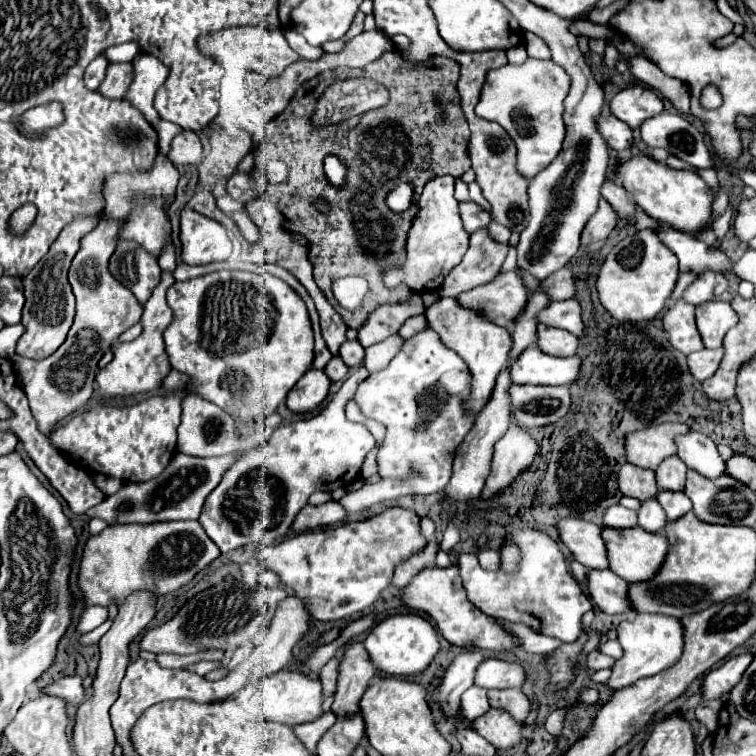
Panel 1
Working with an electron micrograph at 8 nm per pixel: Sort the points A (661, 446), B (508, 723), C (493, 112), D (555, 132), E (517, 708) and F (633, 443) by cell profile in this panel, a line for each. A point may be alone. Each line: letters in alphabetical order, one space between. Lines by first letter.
A F
B
C D
E

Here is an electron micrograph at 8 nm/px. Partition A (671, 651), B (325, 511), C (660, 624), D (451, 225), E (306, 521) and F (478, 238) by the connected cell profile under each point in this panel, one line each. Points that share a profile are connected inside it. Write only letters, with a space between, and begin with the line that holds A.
A C
B E
D
F

